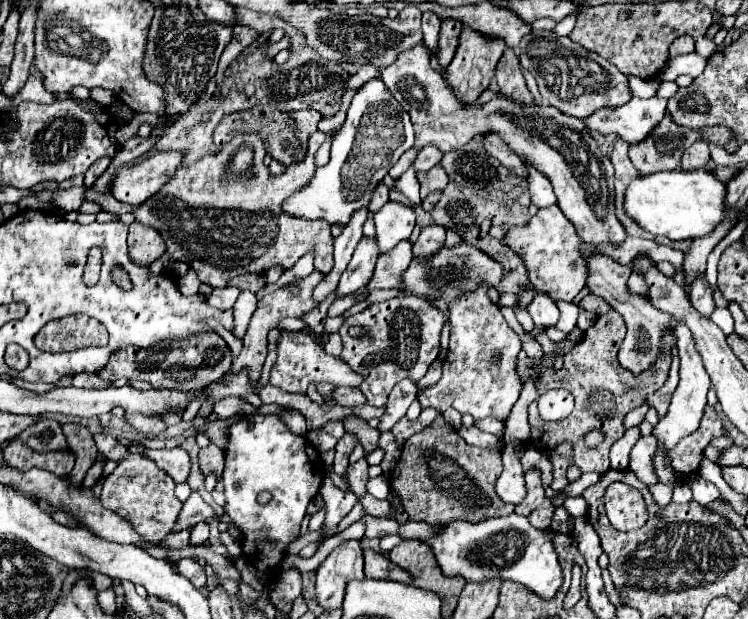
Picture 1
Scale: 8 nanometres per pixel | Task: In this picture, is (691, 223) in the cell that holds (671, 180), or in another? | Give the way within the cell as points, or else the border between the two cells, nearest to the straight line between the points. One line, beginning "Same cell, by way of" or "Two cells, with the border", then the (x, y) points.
Same cell, by way of (689, 202)

